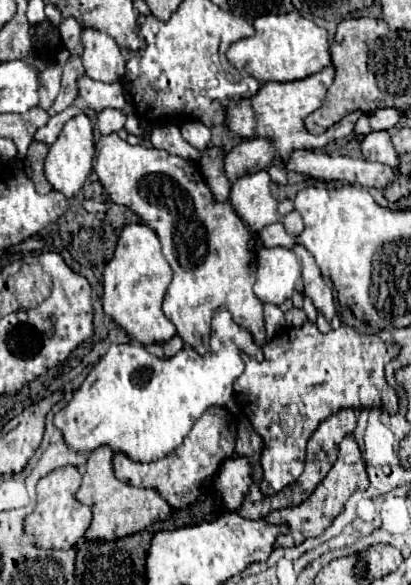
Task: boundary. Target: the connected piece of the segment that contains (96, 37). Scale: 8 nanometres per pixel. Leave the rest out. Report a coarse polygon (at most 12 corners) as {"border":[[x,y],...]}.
{"border":[[81,30],[83,68],[93,80],[119,82],[125,58],[113,38]]}

